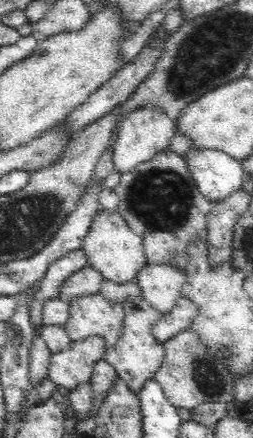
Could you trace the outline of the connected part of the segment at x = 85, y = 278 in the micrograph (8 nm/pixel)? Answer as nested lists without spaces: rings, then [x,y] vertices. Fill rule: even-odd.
[[[89,265],[75,271],[64,283],[62,283],[57,298],[68,301],[74,297],[94,295],[101,288],[105,279],[99,271],[92,269]]]

